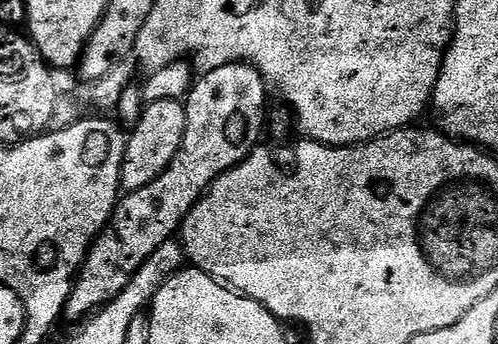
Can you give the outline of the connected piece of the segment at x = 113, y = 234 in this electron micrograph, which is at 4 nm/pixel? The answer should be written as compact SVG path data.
M248 62L225 64L221 68L204 73L194 83L193 89L184 101L187 110L187 130L183 134L183 146L179 146L179 154L175 154L171 166L167 166L167 170L163 170L163 174L159 174L155 182L143 186L143 190L126 192L118 199L107 226L102 232L97 233L93 243L89 245L85 261L81 263L81 270L77 273L73 289L65 303L63 316L66 321L84 321L86 316L92 316L98 308L109 304L125 289L127 282L139 270L139 266L147 258L151 258L151 254L155 254L155 250L159 250L163 242L178 235L181 223L187 218L189 211L201 201L205 191L227 170L244 162L253 149L262 143L261 132L263 136L267 128L265 88L267 89L265 77L258 68L254 68Z

